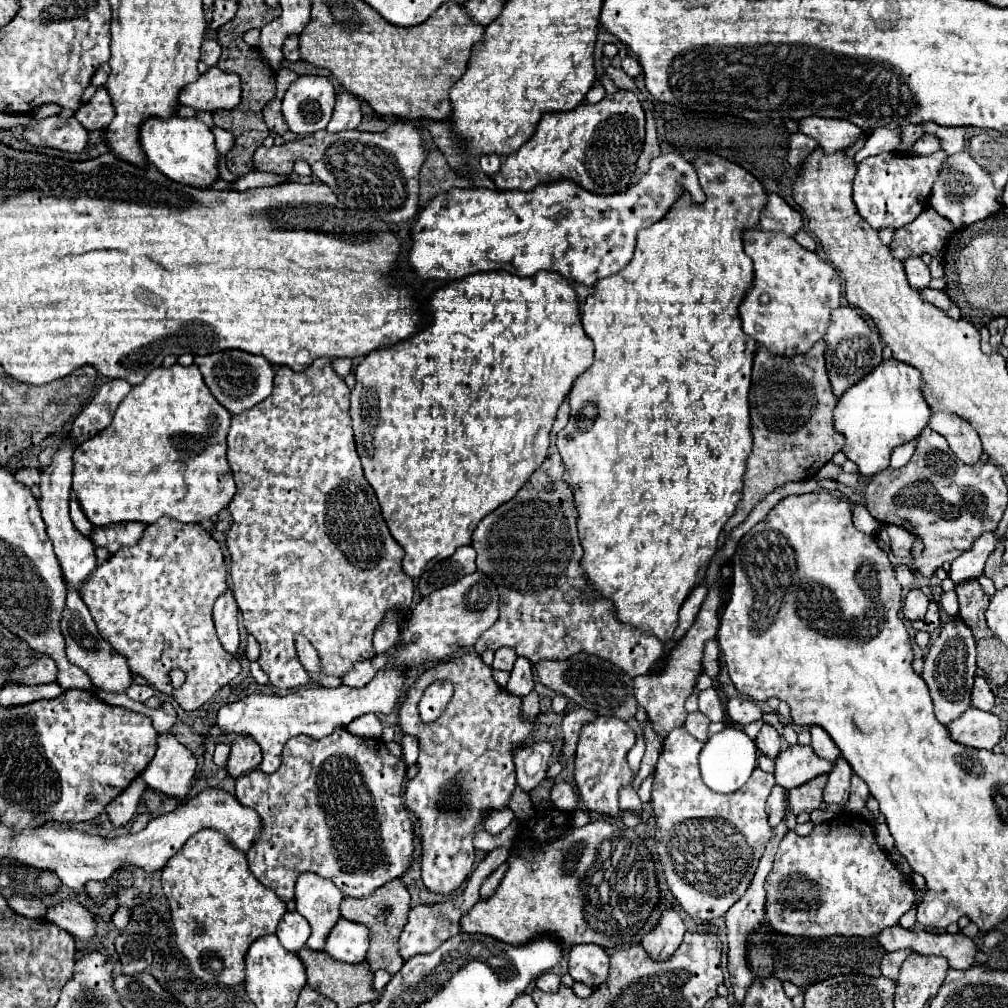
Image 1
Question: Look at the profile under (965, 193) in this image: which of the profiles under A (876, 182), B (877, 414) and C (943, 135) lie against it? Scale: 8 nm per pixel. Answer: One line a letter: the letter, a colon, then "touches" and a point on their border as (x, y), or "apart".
A: touches (934, 180)
B: apart
C: touches (956, 151)

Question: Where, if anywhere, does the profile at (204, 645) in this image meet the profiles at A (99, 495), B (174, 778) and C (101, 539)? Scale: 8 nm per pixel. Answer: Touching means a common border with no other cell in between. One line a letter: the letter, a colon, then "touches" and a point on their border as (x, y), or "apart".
A: touches (173, 519)
B: apart
C: touches (130, 545)

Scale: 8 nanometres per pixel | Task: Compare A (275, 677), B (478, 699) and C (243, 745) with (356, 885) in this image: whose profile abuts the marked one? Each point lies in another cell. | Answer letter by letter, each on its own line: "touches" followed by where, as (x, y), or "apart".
A: apart
B: touches (409, 811)
C: touches (247, 773)

